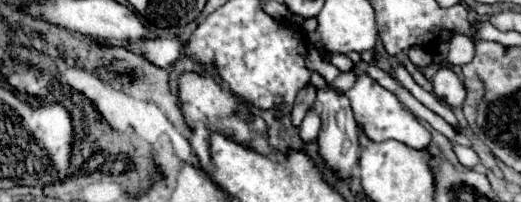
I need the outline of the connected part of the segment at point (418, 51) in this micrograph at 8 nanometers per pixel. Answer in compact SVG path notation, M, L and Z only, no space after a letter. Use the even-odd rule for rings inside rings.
M420 45L408 49L408 59L410 59L416 67L420 67L420 69L432 65L432 55L430 55L426 49L422 49Z

